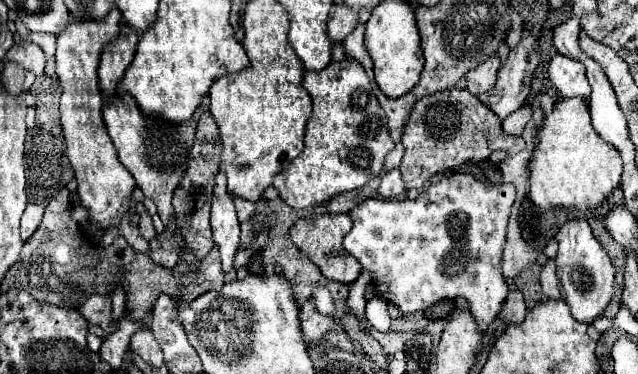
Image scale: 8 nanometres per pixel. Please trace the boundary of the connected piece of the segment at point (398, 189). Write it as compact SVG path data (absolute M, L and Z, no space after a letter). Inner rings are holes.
M393 169L393 171L383 173L381 185L379 185L379 195L383 199L393 199L393 197L397 197L403 191L405 191L405 181L403 181L399 169Z

